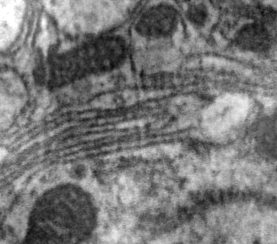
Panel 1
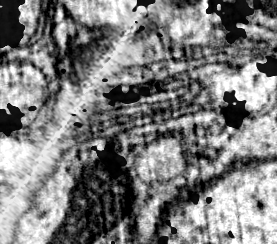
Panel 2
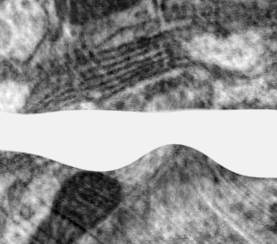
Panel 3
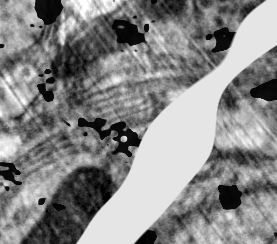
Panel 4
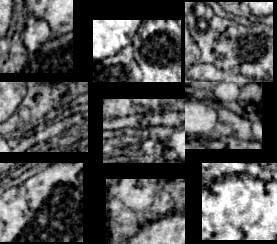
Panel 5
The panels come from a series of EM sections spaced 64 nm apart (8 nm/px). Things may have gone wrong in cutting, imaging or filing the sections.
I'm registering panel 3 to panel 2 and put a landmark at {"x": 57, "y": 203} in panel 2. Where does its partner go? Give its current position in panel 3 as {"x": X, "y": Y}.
{"x": 43, "y": 203}

